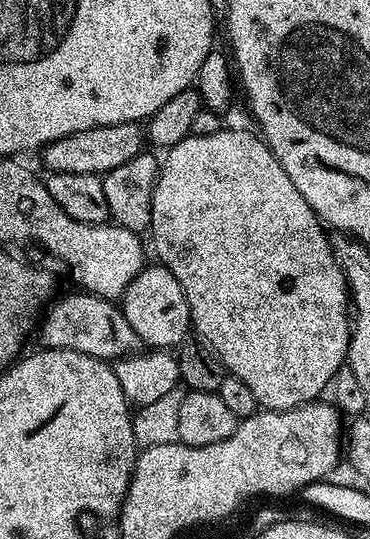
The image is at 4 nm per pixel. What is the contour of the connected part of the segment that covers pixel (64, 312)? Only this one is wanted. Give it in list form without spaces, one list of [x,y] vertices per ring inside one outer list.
[[[73,292],[67,297],[60,298],[59,296],[45,310],[40,321],[40,329],[42,325],[41,344],[45,348],[75,349],[84,355],[92,355],[107,363],[114,363],[131,354],[137,354],[143,348],[141,339],[136,335],[136,331],[132,331],[128,319],[124,319],[121,308],[115,302],[105,301],[104,298],[97,297],[94,293]]]

